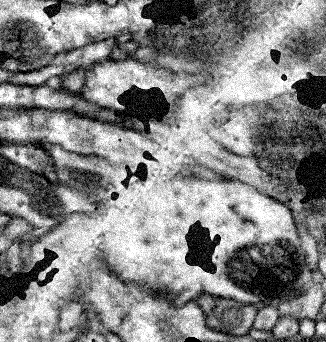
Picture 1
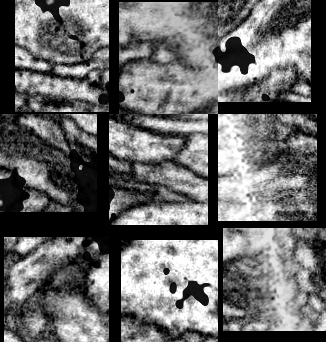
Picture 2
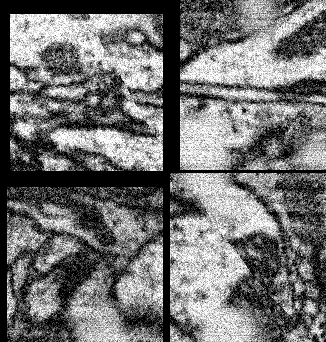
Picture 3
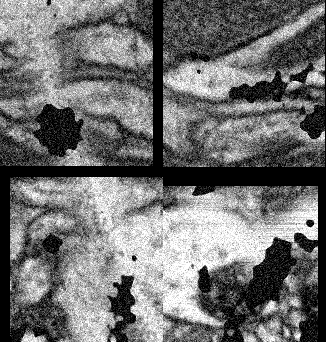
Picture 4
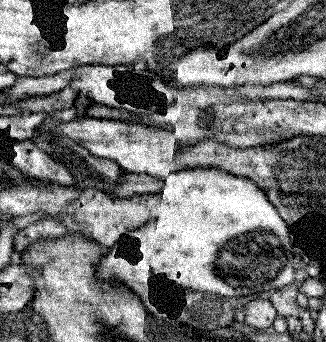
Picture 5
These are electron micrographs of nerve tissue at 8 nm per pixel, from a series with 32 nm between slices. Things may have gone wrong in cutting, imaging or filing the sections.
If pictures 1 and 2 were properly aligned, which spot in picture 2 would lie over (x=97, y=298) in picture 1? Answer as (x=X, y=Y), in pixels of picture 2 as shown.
(x=69, y=332)

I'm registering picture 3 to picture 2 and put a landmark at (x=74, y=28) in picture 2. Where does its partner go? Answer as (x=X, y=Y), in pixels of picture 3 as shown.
(x=73, y=51)

